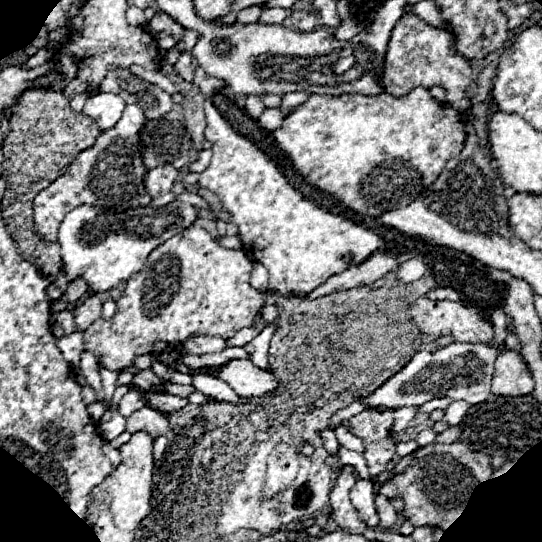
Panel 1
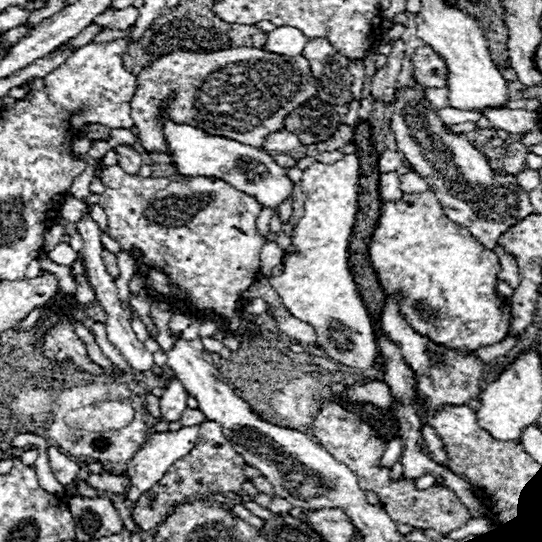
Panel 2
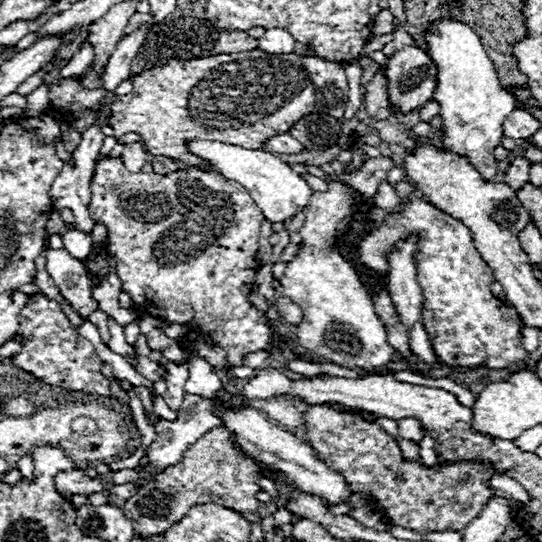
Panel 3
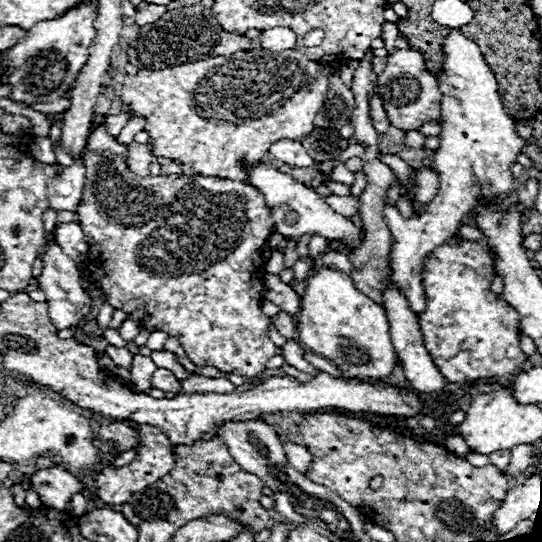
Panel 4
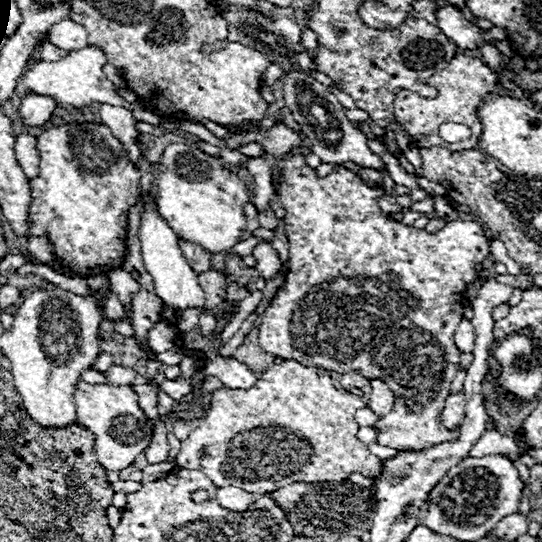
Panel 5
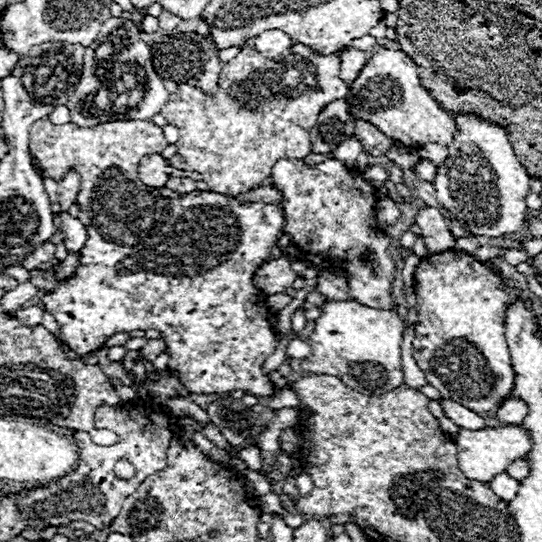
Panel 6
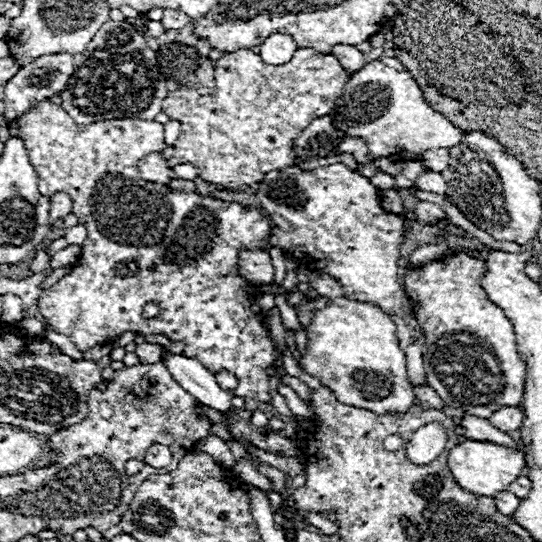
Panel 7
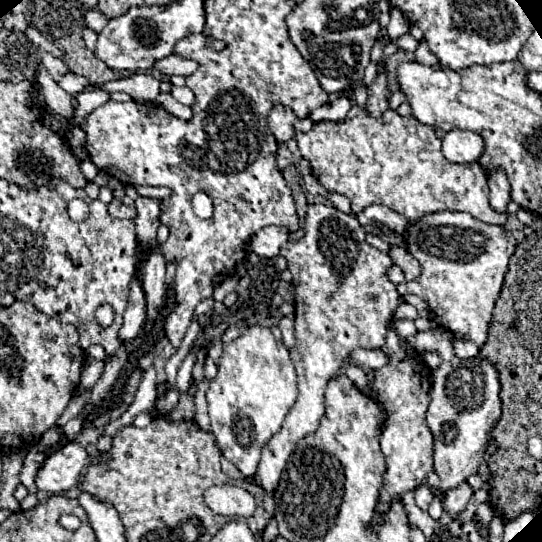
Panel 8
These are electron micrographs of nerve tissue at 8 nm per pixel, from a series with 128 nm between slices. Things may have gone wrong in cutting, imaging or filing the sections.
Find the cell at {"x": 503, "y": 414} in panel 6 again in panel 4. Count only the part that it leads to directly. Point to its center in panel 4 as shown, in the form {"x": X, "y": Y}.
{"x": 537, "y": 387}

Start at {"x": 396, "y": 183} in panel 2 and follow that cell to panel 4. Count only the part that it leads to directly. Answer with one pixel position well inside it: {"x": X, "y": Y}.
{"x": 478, "y": 140}

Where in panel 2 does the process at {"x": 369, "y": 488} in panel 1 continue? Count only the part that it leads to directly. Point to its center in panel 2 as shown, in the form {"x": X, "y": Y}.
{"x": 153, "y": 460}

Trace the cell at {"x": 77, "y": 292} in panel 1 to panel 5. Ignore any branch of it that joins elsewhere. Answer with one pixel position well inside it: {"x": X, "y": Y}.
{"x": 291, "y": 425}

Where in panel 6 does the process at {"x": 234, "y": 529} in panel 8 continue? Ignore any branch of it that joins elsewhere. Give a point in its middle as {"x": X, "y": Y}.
{"x": 482, "y": 453}

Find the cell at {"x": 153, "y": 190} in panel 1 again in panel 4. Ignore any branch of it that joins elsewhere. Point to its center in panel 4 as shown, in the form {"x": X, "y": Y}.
{"x": 292, "y": 153}

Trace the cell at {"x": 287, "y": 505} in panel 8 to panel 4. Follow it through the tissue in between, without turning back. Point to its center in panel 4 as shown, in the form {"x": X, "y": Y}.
{"x": 471, "y": 334}

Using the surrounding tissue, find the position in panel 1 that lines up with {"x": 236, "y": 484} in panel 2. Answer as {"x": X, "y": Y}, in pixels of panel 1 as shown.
{"x": 421, "y": 430}

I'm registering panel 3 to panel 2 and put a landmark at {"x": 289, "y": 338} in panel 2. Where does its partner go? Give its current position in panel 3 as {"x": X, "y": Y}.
{"x": 284, "y": 330}

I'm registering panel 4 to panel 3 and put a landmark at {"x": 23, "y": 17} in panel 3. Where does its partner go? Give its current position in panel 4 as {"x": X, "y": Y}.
{"x": 17, "y": 11}

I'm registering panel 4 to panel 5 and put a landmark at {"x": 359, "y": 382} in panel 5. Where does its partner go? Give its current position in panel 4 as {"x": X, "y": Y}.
{"x": 169, "y": 173}

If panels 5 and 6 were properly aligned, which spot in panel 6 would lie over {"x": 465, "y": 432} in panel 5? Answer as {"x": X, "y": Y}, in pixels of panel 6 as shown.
{"x": 62, "y": 140}

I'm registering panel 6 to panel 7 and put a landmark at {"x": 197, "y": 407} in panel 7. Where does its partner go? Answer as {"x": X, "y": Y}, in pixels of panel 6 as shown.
{"x": 191, "y": 404}

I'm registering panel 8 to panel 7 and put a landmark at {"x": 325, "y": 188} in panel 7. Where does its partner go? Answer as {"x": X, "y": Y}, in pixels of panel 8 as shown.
{"x": 367, "y": 264}

